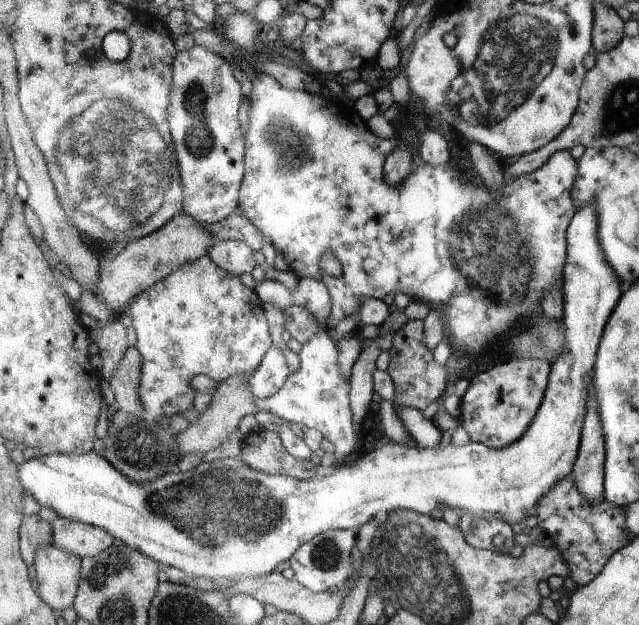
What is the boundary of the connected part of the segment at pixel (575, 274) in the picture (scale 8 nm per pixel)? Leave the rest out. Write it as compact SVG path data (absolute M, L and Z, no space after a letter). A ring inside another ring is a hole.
M584 206L580 208L580 215L576 215L576 223L572 223L572 227L567 227L567 261L563 267L562 279L563 282L563 319L562 322L566 325L565 350L557 361L550 363L549 380L544 395L543 403L539 407L535 419L531 423L529 429L525 432L522 438L512 446L495 450L482 445L480 442L468 442L464 446L454 446L452 443L448 445L438 445L435 448L419 448L418 446L402 446L384 440L369 452L362 453L354 463L337 465L334 471L321 478L314 477L311 480L297 480L292 476L282 474L269 474L268 472L256 471L247 463L244 463L239 456L233 458L224 458L214 460L212 464L202 462L196 468L190 471L170 472L164 474L160 478L139 484L128 479L119 469L115 468L104 456L99 456L94 450L82 455L76 454L51 454L50 456L40 455L26 463L22 463L20 468L20 477L23 481L25 490L33 494L34 498L42 506L51 507L54 509L60 518L68 518L84 524L90 524L100 529L106 530L115 539L120 539L123 545L131 548L136 548L143 554L150 556L152 559L158 560L163 567L176 566L178 569L190 573L193 576L208 577L216 582L230 581L234 577L234 567L238 567L240 575L267 576L274 572L274 569L288 561L296 554L299 547L303 543L310 542L315 535L323 534L326 530L356 530L363 526L369 519L377 516L385 516L386 513L392 510L407 509L418 512L419 514L429 515L433 518L442 518L443 512L448 509L456 509L459 517L462 514L472 514L475 516L494 516L496 519L504 520L512 525L520 523L525 516L534 512L535 505L540 498L547 495L547 491L558 485L564 478L570 476L572 467L575 467L574 461L577 461L576 455L579 455L579 447L582 445L583 437L583 421L587 413L587 387L592 382L592 371L595 364L595 359L598 357L599 343L606 329L608 318L615 311L615 306L618 305L619 299L622 297L623 284L620 283L618 276L612 271L612 268L604 259L603 250L599 246L598 238L599 216L595 212L594 206ZM224 467L226 467L226 475L228 475L228 495L230 495L230 505L234 509L234 513L224 513Z

